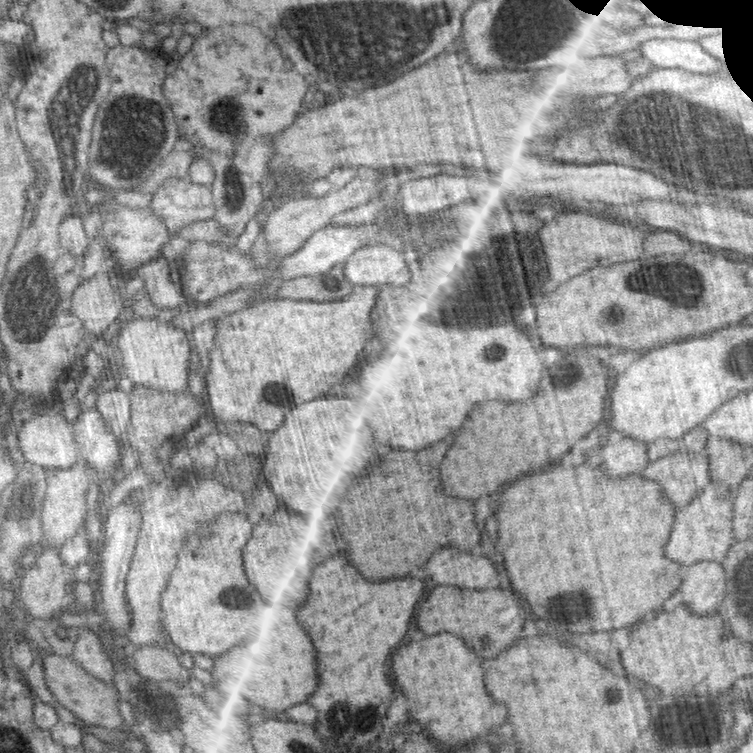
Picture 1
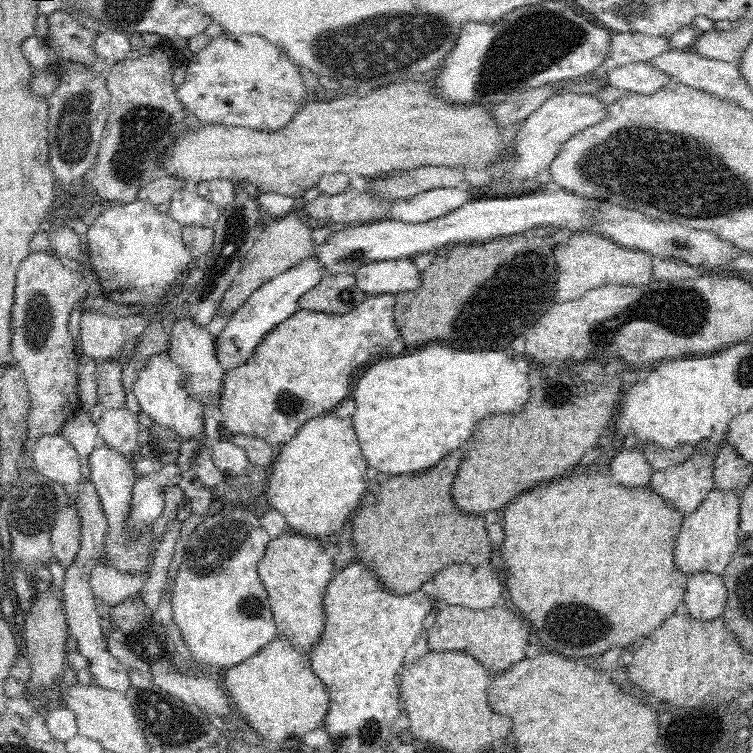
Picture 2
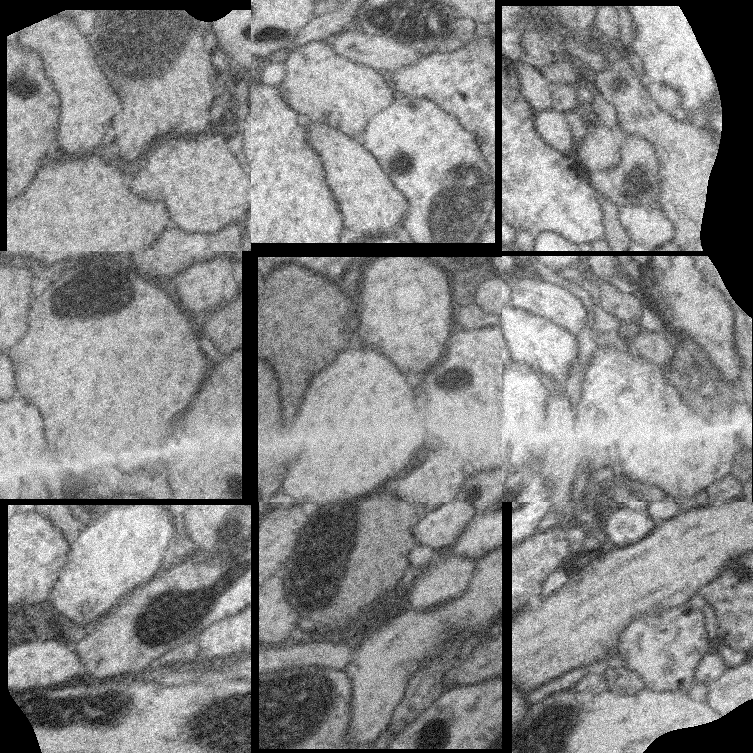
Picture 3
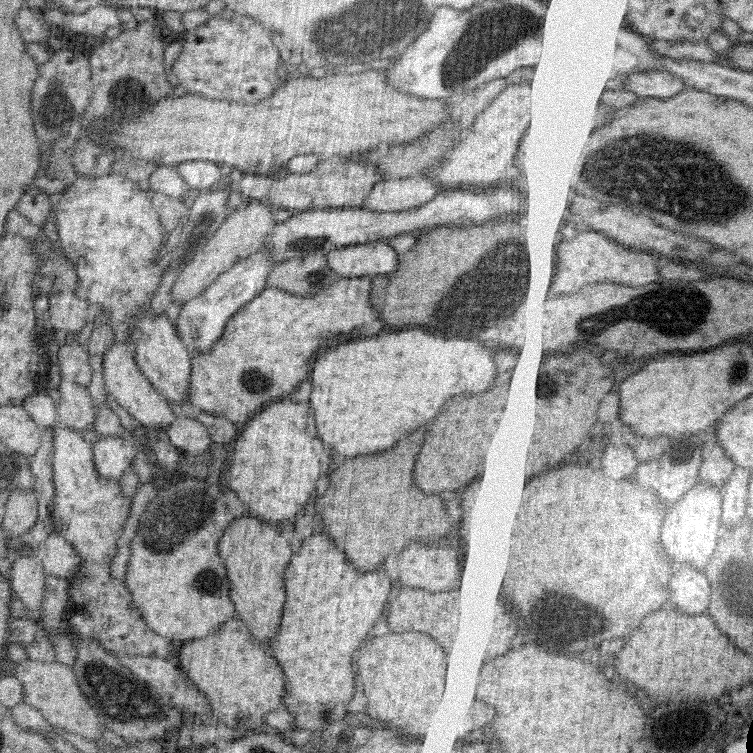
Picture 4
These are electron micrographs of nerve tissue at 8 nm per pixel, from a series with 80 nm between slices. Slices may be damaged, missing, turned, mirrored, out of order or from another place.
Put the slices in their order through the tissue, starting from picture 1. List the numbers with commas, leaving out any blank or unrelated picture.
1, 2, 4, 3

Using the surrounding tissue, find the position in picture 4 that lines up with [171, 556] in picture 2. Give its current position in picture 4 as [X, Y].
[124, 529]

